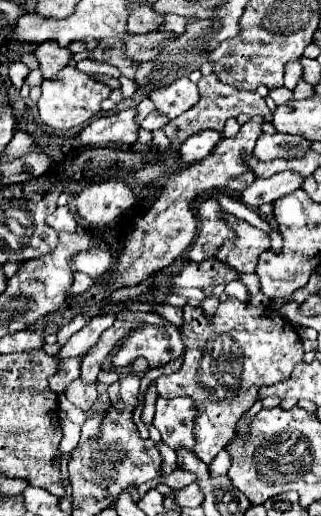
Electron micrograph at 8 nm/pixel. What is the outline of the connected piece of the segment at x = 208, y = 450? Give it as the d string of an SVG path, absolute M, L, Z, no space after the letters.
M237 298L221 302L213 318L205 318L197 306L183 306L183 326L179 332L185 342L181 370L157 378L155 384L159 396L165 398L193 396L199 412L193 452L209 464L237 434L235 424L257 400L257 390L291 378L293 366L303 360L303 344L289 320L277 310L269 306L257 308Z

